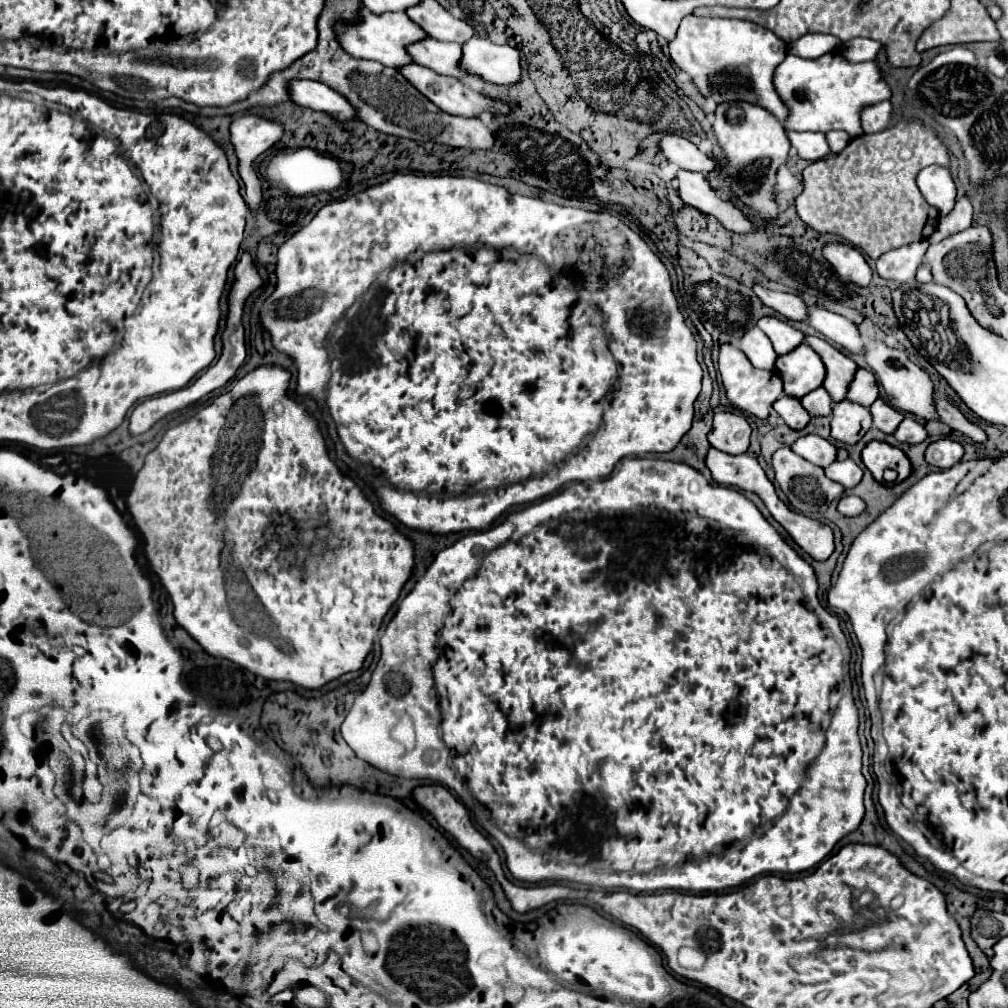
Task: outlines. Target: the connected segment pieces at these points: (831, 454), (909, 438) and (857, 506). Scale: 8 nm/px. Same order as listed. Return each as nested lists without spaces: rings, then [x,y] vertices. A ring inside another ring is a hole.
[[[819,435],[799,437],[791,445],[791,449],[797,455],[801,455],[803,459],[807,459],[807,461],[819,465],[819,467],[827,467],[837,459],[837,447],[831,441],[827,441],[827,439],[819,437]]]
[[[905,417],[901,423],[899,423],[899,427],[897,427],[897,431],[893,433],[895,437],[897,437],[897,441],[901,441],[901,443],[921,443],[925,437],[927,437],[927,431],[925,431],[925,427],[923,427],[923,423],[919,423],[917,419],[913,419],[913,417]]]
[[[843,495],[841,499],[839,499],[839,505],[837,505],[837,509],[839,509],[839,513],[843,513],[843,515],[847,515],[847,517],[855,517],[855,515],[861,515],[863,511],[865,511],[865,501],[861,499],[861,497],[857,497],[857,495]]]

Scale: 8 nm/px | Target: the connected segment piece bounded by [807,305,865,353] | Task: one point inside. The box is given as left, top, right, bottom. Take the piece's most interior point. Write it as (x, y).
(842, 331)

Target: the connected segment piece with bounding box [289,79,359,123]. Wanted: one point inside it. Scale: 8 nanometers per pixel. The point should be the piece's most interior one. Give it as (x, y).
(317, 96)

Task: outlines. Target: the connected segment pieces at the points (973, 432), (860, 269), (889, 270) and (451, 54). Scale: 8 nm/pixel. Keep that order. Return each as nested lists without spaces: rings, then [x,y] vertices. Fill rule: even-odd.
[[[935,399],[935,411],[939,415],[939,421],[943,421],[945,425],[949,425],[953,431],[959,431],[963,435],[967,435],[969,439],[973,439],[975,443],[985,443],[987,435],[983,429],[979,429],[975,423],[971,423],[969,419],[965,419],[965,415],[955,409],[949,401],[943,399]]]
[[[827,243],[823,247],[823,257],[843,279],[863,287],[871,285],[871,269],[859,249],[845,243]]]
[[[917,241],[917,243],[903,245],[899,249],[887,251],[875,261],[875,269],[883,279],[893,279],[903,285],[915,279],[915,271],[923,263],[923,255],[927,247],[929,247],[927,241]]]
[[[423,39],[409,45],[409,55],[415,59],[417,65],[429,67],[441,75],[449,75],[461,81],[465,79],[481,81],[479,75],[467,73],[465,69],[461,69],[463,49],[459,43],[441,43],[437,39]]]

